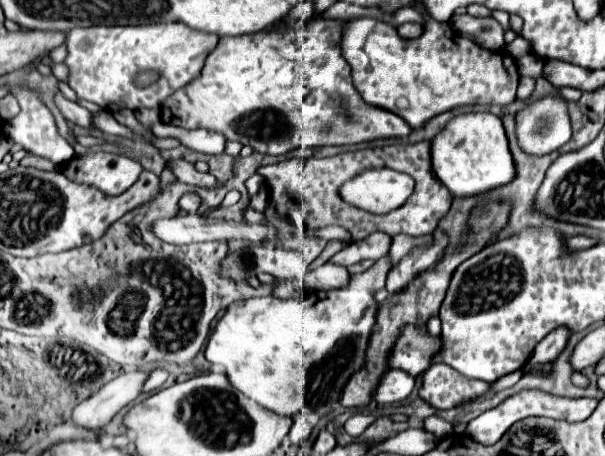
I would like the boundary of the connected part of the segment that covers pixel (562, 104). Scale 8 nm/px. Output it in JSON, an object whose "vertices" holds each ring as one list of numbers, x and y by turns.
{"vertices":[[558,92,528,102,522,110,516,112,516,138,518,138,518,146,528,156,544,156,562,148,572,138,568,102]]}

